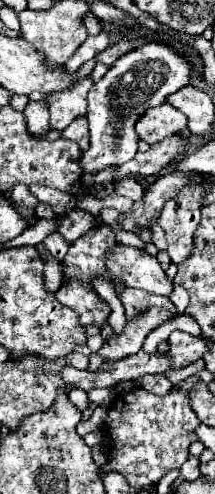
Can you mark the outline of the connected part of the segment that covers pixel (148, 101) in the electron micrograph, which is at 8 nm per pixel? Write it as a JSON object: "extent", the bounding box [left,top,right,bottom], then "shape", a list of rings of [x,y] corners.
{"extent":[81,42,189,174],"shape":[[[149,42],[133,52],[121,56],[109,72],[93,84],[87,94],[89,110],[89,150],[81,152],[81,170],[83,174],[97,174],[111,166],[121,166],[129,162],[137,154],[139,136],[135,132],[135,122],[145,114],[147,108],[161,106],[169,94],[177,92],[185,84],[189,84],[189,62],[171,50],[165,44]]]}

